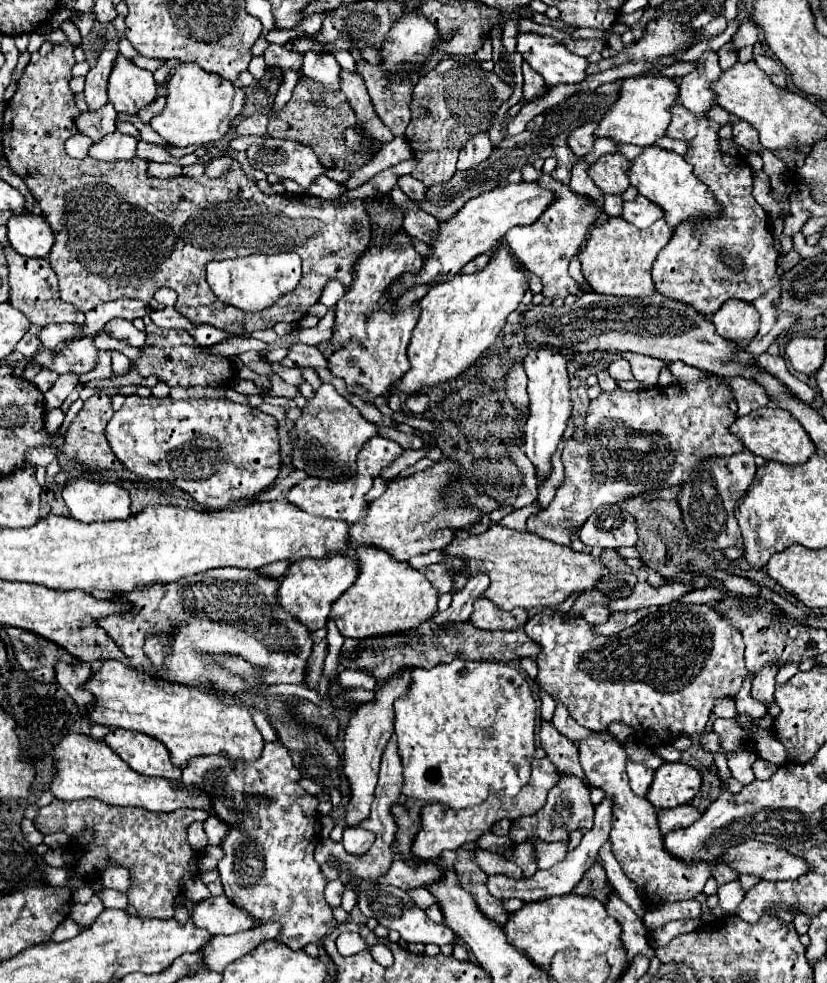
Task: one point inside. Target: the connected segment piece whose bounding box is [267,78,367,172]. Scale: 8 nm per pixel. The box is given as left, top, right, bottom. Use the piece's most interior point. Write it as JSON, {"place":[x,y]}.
{"place":[315,116]}

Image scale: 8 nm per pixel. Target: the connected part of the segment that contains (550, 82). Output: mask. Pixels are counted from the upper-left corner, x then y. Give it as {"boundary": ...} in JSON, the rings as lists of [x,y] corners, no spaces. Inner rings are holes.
{"boundary":[[[519,34],[517,52],[521,52],[531,68],[543,76],[547,86],[581,84],[589,78],[589,60],[585,56],[575,56],[553,38]]]}

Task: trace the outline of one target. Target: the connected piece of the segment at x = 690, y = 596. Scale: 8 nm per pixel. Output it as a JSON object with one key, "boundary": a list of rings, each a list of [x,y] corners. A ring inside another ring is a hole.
{"boundary":[[[701,588],[701,590],[693,590],[693,592],[687,592],[687,596],[681,596],[679,602],[685,602],[685,604],[711,604],[715,600],[723,600],[723,592],[717,590],[717,588]]]}

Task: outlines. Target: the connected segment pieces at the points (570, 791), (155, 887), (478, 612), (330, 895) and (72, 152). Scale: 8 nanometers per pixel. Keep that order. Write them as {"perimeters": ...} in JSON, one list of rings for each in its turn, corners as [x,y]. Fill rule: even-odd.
{"perimeters":[[[[561,776],[557,786],[549,792],[547,804],[535,816],[523,816],[511,822],[509,838],[513,844],[543,840],[543,842],[565,842],[569,844],[571,832],[587,832],[593,828],[593,804],[589,800],[589,788],[575,776]]],[[[53,800],[49,806],[39,810],[39,816],[33,820],[35,828],[41,834],[53,834],[53,832],[67,832],[69,836],[79,834],[83,828],[93,828],[95,830],[95,840],[91,846],[81,846],[83,854],[79,862],[71,868],[73,874],[81,878],[99,878],[103,870],[109,866],[127,866],[133,874],[131,888],[127,892],[129,904],[137,910],[141,918],[163,918],[169,920],[173,918],[173,900],[184,891],[184,880],[189,880],[197,876],[197,856],[195,850],[191,850],[187,842],[187,828],[195,820],[207,820],[209,812],[205,810],[189,810],[181,808],[169,814],[157,814],[157,812],[147,812],[145,808],[131,808],[131,806],[109,806],[99,800]]],[[[479,598],[475,602],[475,610],[471,614],[471,624],[481,630],[517,630],[527,624],[529,612],[523,608],[513,608],[511,612],[503,612],[495,608],[491,600]]],[[[331,880],[327,886],[325,886],[325,900],[329,902],[329,906],[339,906],[341,904],[341,894],[343,894],[345,886],[339,882],[339,880]]],[[[73,134],[71,138],[67,138],[65,142],[65,148],[67,148],[67,154],[71,158],[77,158],[77,160],[83,160],[87,158],[87,150],[91,146],[91,140],[83,134]]]]}

